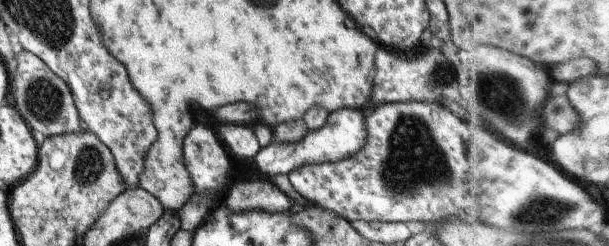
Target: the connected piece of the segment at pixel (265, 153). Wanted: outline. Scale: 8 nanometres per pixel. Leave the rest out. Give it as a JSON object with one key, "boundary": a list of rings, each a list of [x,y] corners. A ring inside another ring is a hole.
{"boundary":[[[362,108],[338,109],[328,115],[320,128],[308,131],[302,140],[295,143],[279,143],[272,140],[267,146],[260,148],[252,160],[260,172],[272,180],[274,174],[288,174],[303,165],[317,165],[350,158],[367,143],[366,117]]]}

